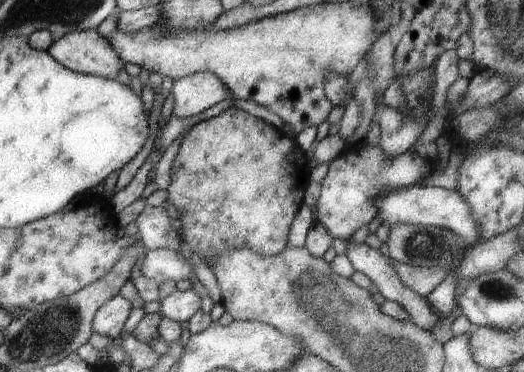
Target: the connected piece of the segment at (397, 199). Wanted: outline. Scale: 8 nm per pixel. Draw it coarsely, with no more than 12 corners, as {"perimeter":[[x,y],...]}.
{"perimeter":[[420,185],[381,191],[376,216],[448,228],[468,246],[478,228],[456,190]]}

